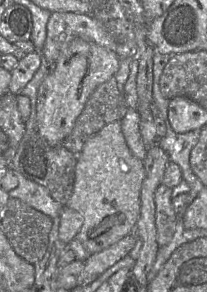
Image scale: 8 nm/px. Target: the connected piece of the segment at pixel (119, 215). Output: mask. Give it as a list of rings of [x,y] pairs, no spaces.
[[[121,121],[105,125],[84,144],[76,169],[74,187],[65,207],[81,214],[83,224],[77,238],[90,255],[98,253],[124,237],[135,233],[140,215],[140,189],[145,177],[144,160],[138,159],[130,151],[121,129]]]

